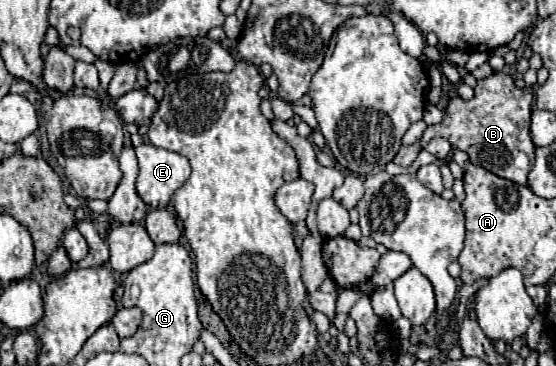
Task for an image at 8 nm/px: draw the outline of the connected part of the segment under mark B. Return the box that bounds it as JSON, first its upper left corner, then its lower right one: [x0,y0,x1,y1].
[394,72,534,184]

